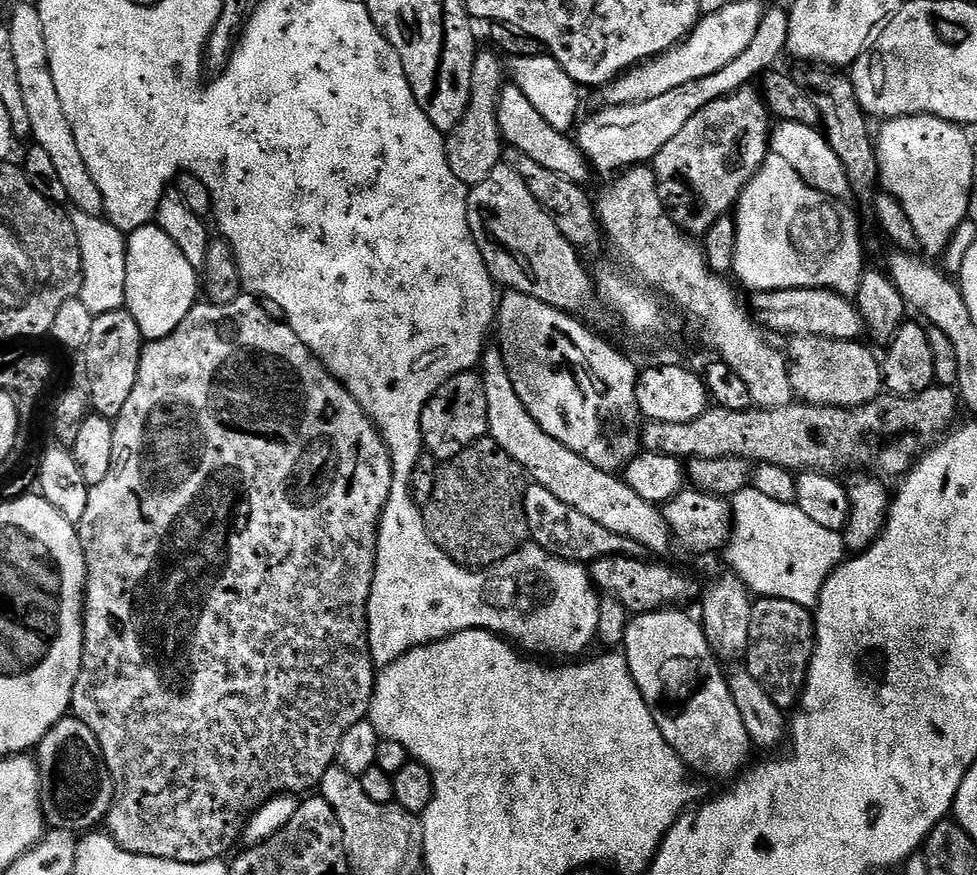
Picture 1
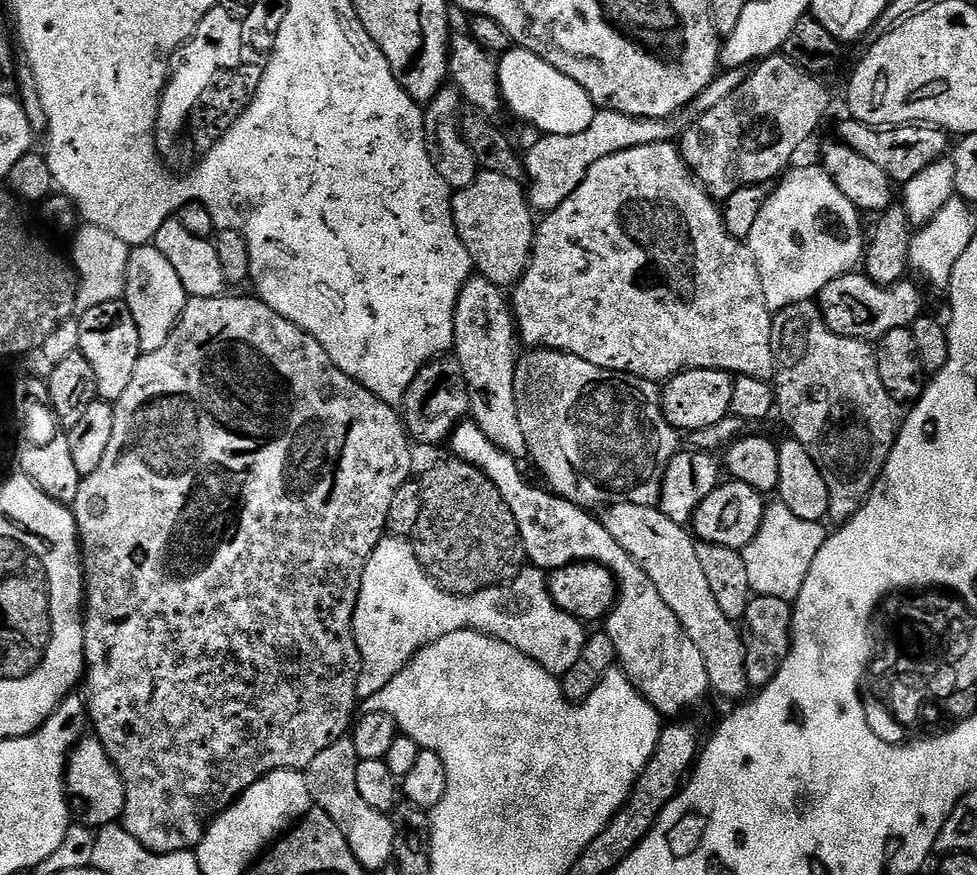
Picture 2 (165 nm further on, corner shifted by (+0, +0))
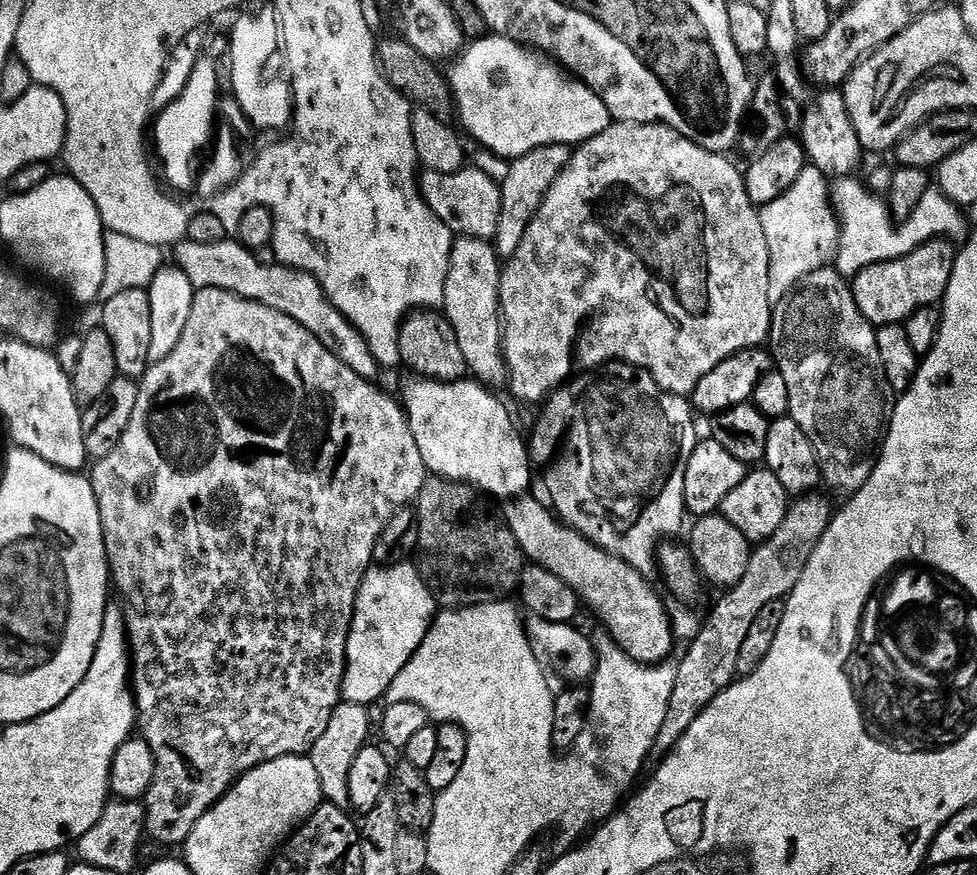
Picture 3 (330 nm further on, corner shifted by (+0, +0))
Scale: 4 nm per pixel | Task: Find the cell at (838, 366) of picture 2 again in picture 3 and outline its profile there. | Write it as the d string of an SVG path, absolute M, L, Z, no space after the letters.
M825 266L802 278L787 294L775 301L772 309L770 355L775 371L786 378L788 416L800 427L814 450L823 487L828 487L829 493L837 492L848 498L862 490L870 478L872 467L876 465L877 448L886 428L886 408L884 412L884 400L880 397L881 385L868 361L868 355L871 352L873 355L878 348L878 336L872 332L875 332L873 325L858 315L850 303L845 281L832 266Z

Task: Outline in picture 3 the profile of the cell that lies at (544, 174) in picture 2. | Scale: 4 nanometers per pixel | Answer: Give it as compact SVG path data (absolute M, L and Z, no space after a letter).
M551 144L538 150L530 150L525 156L520 156L507 165L508 173L500 184L500 213L494 237L497 256L507 258L514 254L514 250L518 250L524 231L542 206L544 195L548 193L558 174L568 165L569 155L569 145Z

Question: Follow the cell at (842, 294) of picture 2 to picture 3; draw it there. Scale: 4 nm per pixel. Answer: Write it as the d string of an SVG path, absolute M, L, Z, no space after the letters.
M941 238L918 246L918 250L897 260L887 260L863 268L851 281L851 303L857 313L873 326L903 325L919 308L931 308L943 301L944 291L950 282L953 259L953 245L947 239Z

